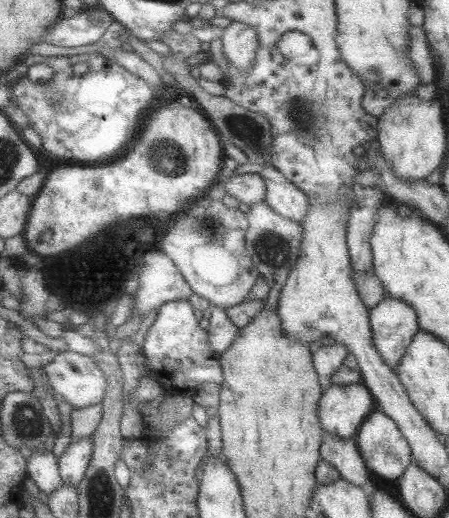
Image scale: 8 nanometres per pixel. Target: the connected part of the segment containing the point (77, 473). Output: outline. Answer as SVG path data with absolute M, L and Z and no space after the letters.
M93 436L88 440L69 445L60 457L61 474L65 485L79 487L87 476L94 453Z

